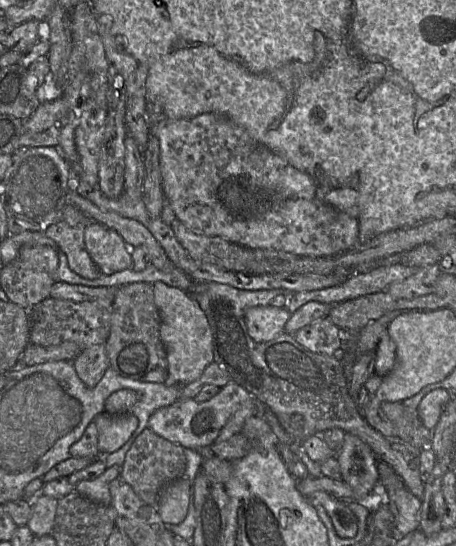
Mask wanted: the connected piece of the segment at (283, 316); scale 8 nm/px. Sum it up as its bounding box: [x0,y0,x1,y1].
[245,306,291,343]

